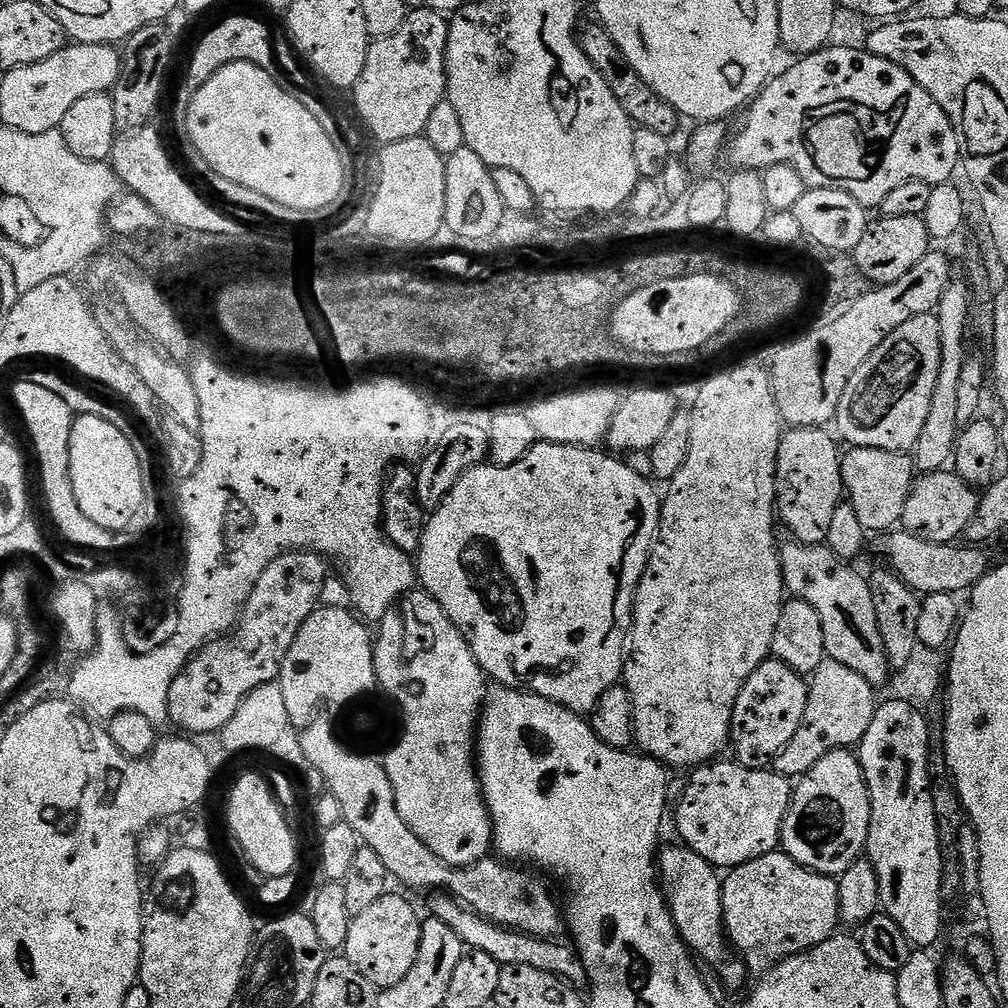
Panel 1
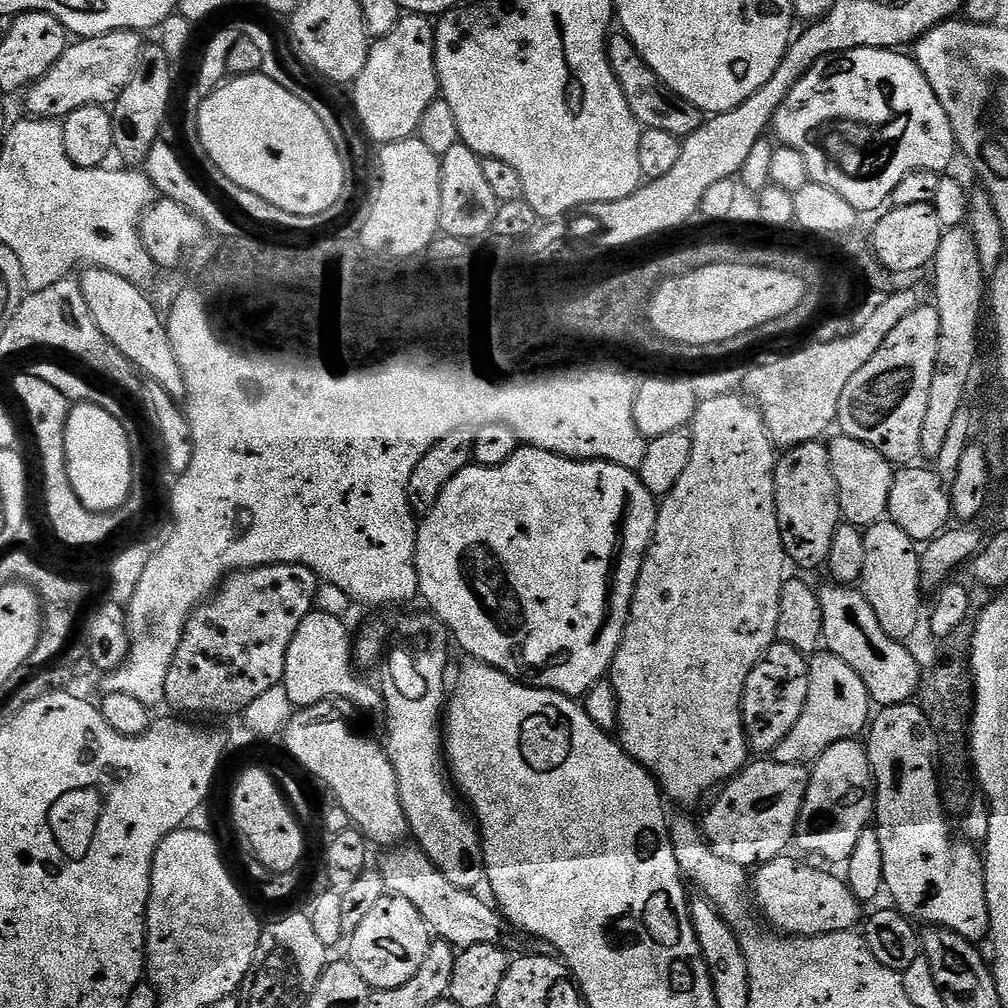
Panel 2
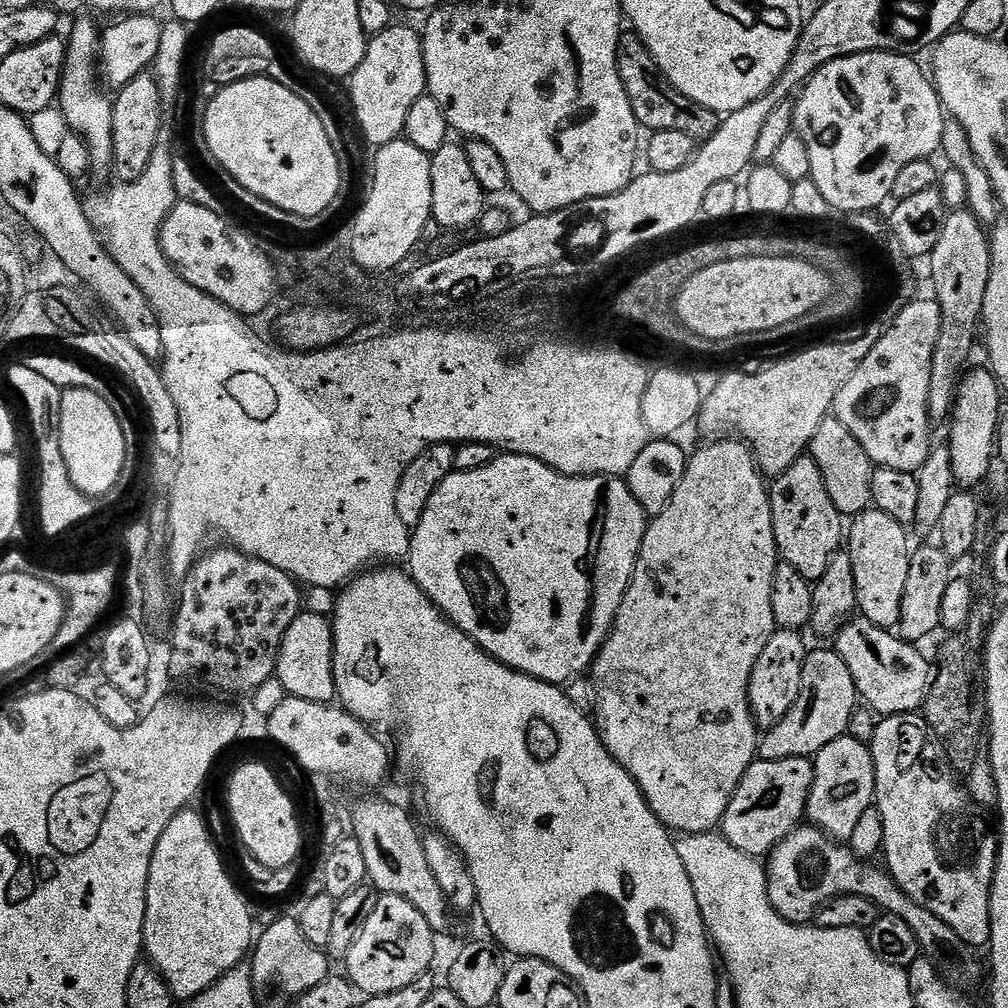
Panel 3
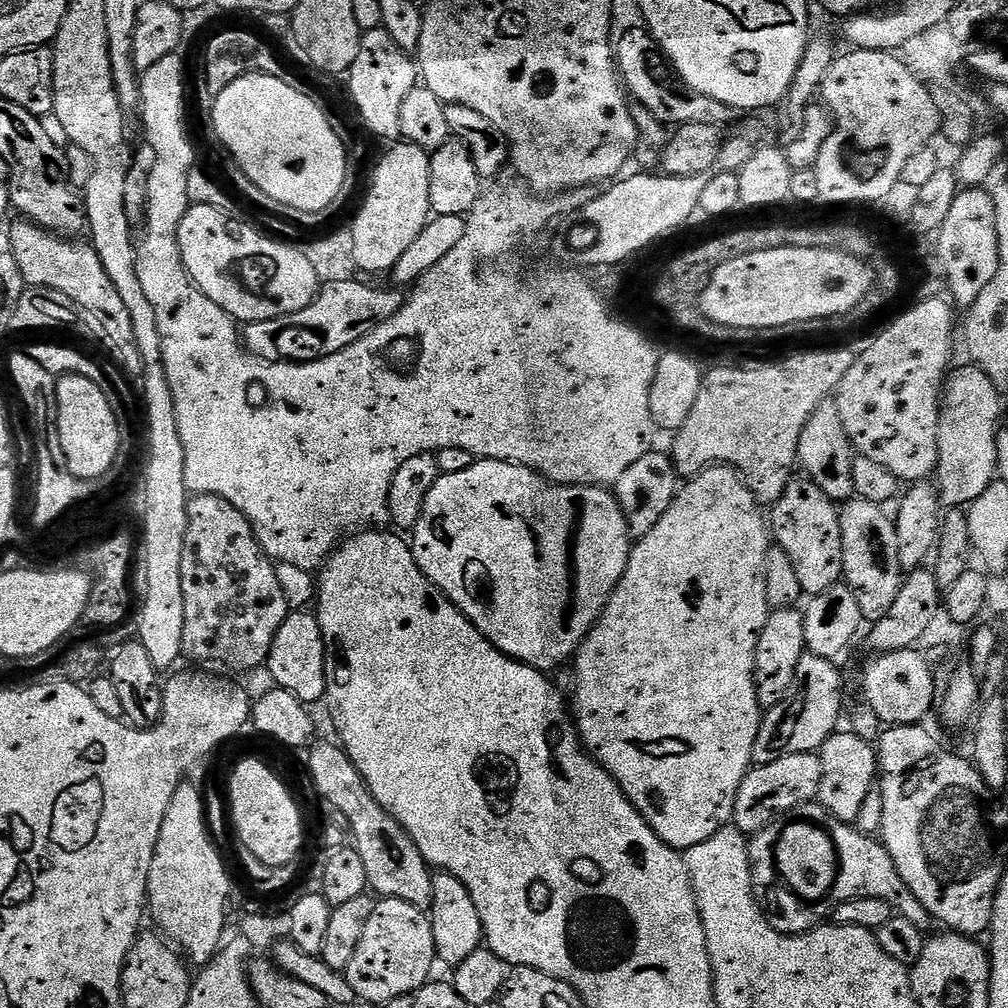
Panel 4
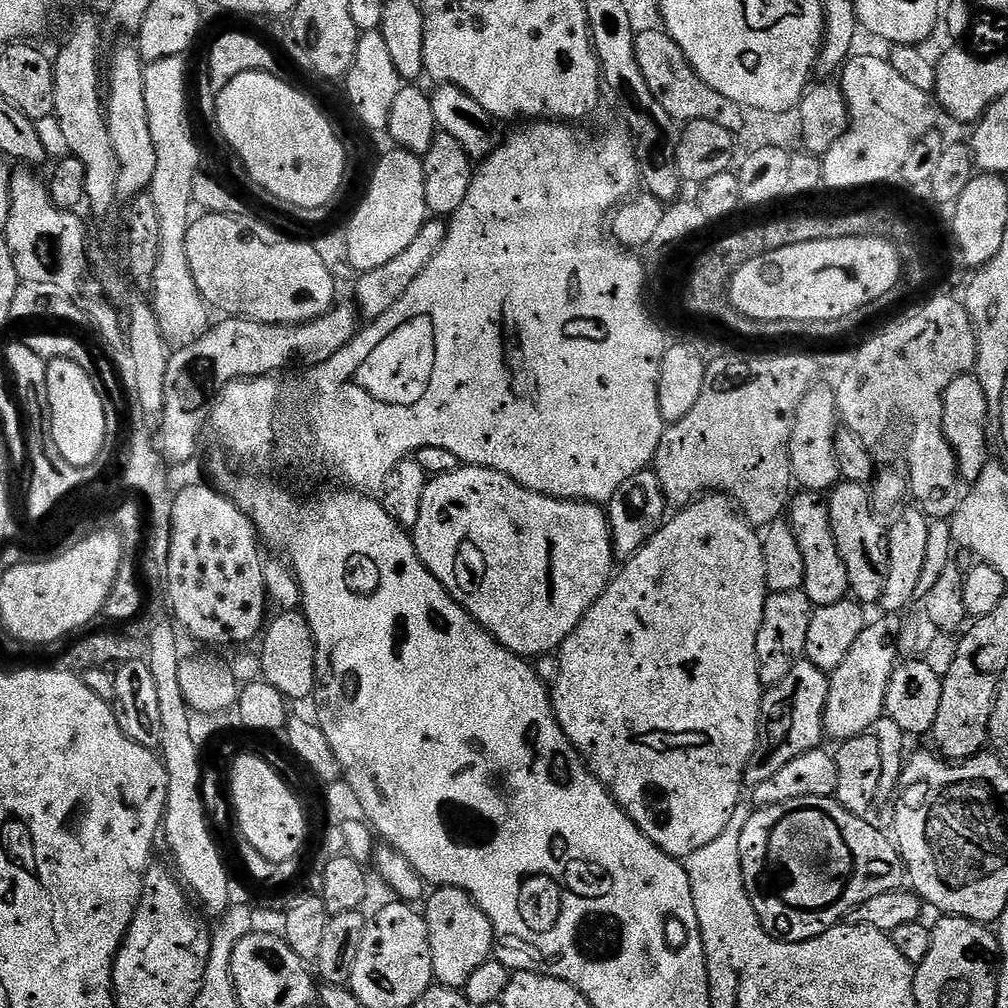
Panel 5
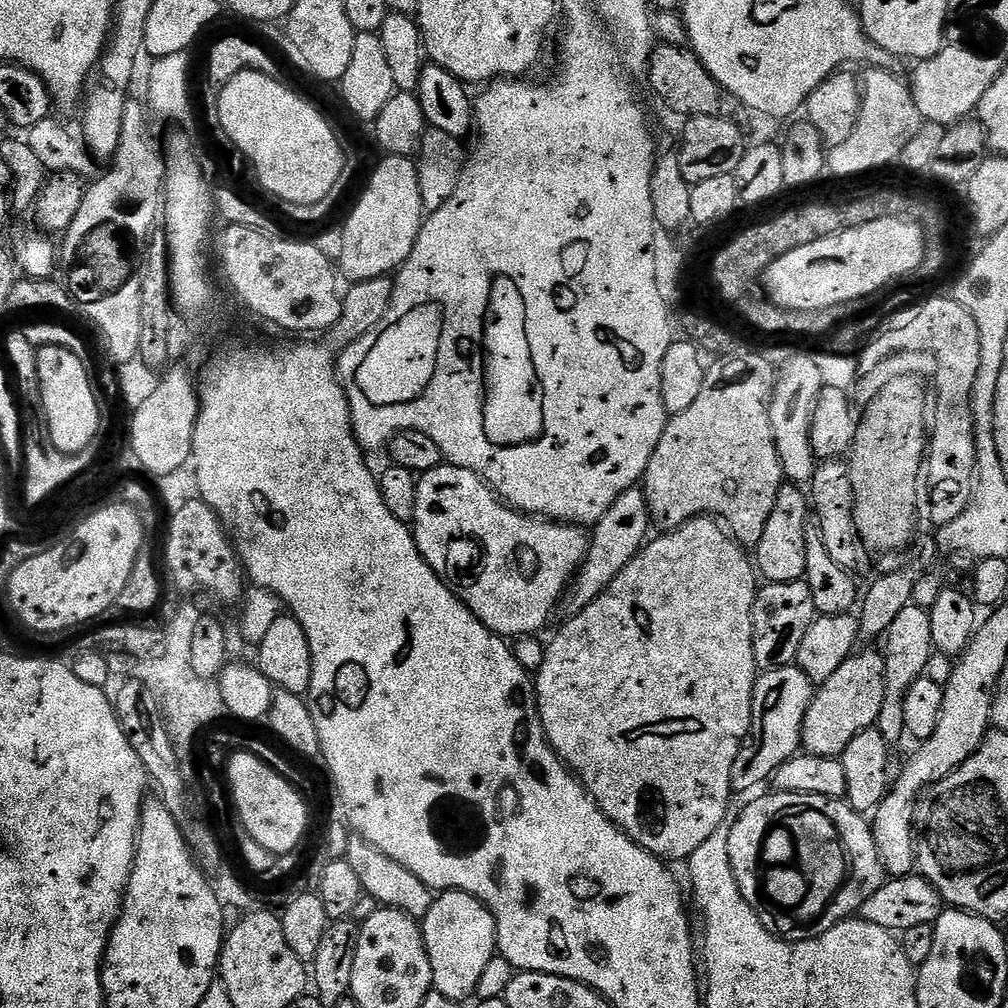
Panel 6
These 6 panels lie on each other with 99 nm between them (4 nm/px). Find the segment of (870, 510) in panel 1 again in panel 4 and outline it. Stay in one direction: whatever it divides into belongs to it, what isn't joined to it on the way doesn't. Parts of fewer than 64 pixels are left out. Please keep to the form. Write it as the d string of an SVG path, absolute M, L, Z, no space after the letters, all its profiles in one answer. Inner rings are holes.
M835 399L824 400L810 414L810 422L802 430L802 438L798 442L796 455L803 475L814 481L830 499L847 502L856 496L854 490L854 462L856 456L850 438L846 434L846 426L842 426L842 414L838 414Z

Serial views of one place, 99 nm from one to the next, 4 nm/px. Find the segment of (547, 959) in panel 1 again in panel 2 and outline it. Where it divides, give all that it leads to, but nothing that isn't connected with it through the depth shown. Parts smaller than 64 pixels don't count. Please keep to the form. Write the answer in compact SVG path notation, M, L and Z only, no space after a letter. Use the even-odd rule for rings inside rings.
M396 846L381 864L378 871L382 874L382 882L386 882L388 892L393 896L406 898L406 902L414 905L414 910L422 914L428 931L433 937L445 940L457 950L463 950L479 944L500 944L505 921L499 911L487 899L476 896L475 891L454 886L454 882L446 879L446 874L430 862L430 858L419 846Z

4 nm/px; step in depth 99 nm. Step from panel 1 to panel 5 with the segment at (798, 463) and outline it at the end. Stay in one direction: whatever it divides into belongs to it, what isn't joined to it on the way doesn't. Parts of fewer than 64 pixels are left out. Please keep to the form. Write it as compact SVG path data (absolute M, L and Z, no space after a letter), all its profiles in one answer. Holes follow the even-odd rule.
M797 491L789 503L786 522L794 530L794 538L798 538L798 550L802 550L802 563L806 566L802 590L810 598L813 609L849 599L850 578L846 574L846 562L838 554L838 542L834 542L827 499L819 492Z

